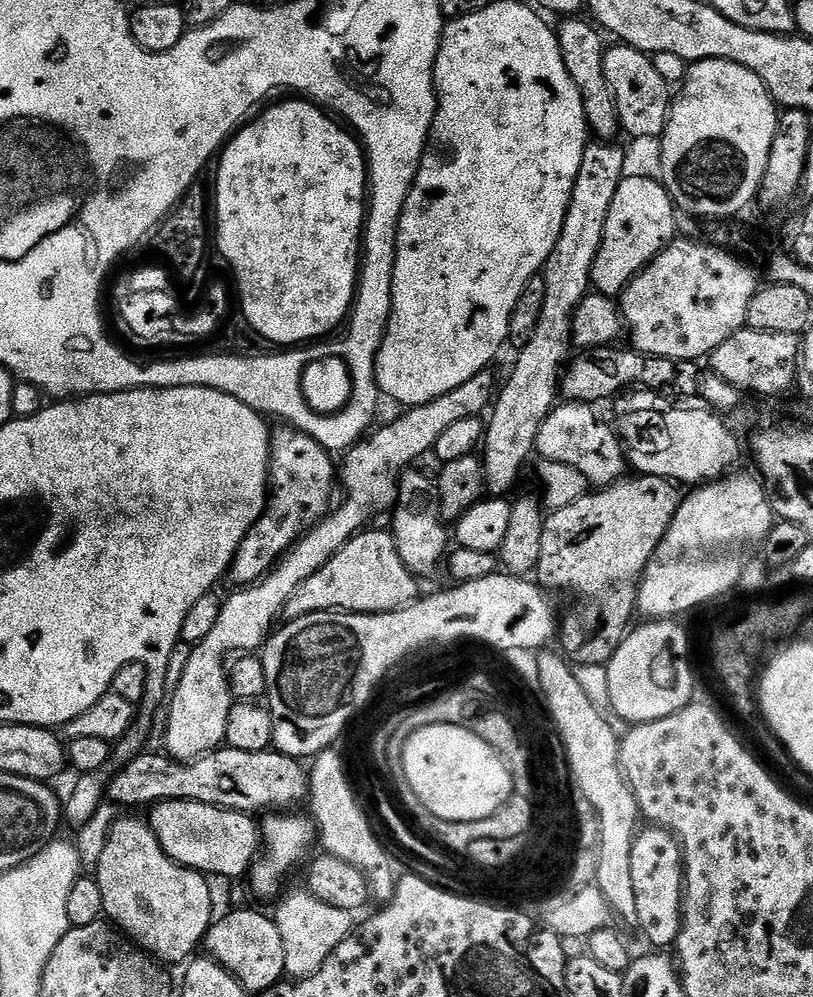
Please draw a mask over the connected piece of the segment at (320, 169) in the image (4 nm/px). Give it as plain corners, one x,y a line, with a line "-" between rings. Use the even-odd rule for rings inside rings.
288,104
288,108
276,108
276,112
268,112
256,128
248,128
232,148
228,148
228,156
224,156
224,168
214,168
216,189
216,218
218,222
218,246
222,258
229,269
240,280
240,288
244,288
244,308
248,308
248,316
252,316
252,324
264,332
264,340
297,340
306,342
316,340
316,332
324,332
324,328
332,328
332,324
340,324
340,316
348,306
348,292
352,292
352,280
359,271
358,258
361,254
358,234
361,231
364,217
364,182
365,170
360,163
359,151
352,139
345,132
339,132
320,112
312,112
312,108
304,108
304,104

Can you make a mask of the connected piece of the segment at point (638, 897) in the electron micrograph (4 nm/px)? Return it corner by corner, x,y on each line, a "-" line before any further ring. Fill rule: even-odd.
648,826
632,842
630,854
630,879
634,882
634,906
636,907
635,923
640,924
644,936
653,944
653,949
668,950
675,945
680,933
680,905
684,898
684,865
680,854
680,845
670,832
655,826

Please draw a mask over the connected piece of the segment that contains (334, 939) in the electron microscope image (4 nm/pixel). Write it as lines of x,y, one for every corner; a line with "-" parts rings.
306,890
292,892
274,911
278,934
282,934
282,954
286,954
284,971
289,977
303,978
314,974
334,954
334,950
354,930
353,913
338,910
338,906
326,906
318,902

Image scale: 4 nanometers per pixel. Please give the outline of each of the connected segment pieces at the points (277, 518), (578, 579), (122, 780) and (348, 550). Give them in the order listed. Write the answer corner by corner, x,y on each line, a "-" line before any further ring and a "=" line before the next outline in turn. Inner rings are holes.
276,427
280,428
271,429
268,446
268,502
258,522
242,538
230,565
230,577
236,586
257,584
308,529
327,516
333,503
332,487
338,484
333,453
314,442
303,427
=
637,475
635,479
589,491
576,502
549,511
544,521
542,554
534,576
545,589
565,592
576,603
559,621
558,641
563,655
577,665
607,665
628,635
632,615
638,612
638,579
655,556
682,499
681,489
665,477
=
221,746
187,762
148,751
141,751
130,763
119,765
115,769
117,772
111,773
106,789
109,801
124,808
136,808
139,804
151,806
164,800
193,800
235,812
257,814
275,809
272,808
275,804
300,804
303,800
305,803
309,795
305,765
275,750
251,752
=
370,528
347,541
288,599
283,617
296,620
313,612
344,611
370,614
396,610
419,597
419,581
398,557
396,540
389,531

